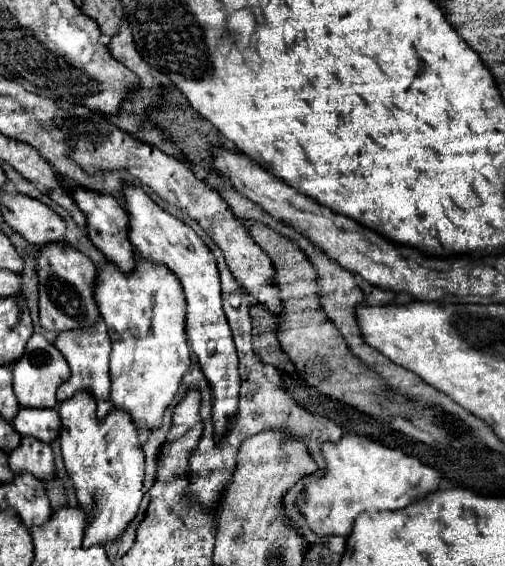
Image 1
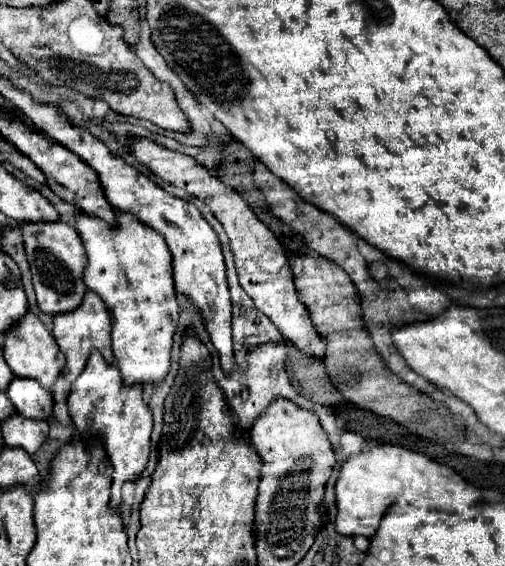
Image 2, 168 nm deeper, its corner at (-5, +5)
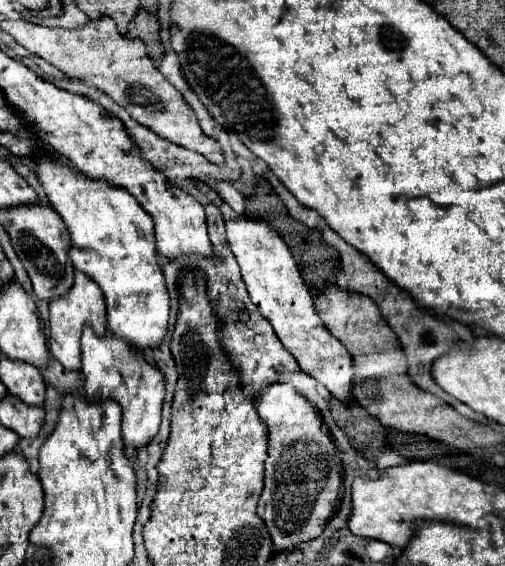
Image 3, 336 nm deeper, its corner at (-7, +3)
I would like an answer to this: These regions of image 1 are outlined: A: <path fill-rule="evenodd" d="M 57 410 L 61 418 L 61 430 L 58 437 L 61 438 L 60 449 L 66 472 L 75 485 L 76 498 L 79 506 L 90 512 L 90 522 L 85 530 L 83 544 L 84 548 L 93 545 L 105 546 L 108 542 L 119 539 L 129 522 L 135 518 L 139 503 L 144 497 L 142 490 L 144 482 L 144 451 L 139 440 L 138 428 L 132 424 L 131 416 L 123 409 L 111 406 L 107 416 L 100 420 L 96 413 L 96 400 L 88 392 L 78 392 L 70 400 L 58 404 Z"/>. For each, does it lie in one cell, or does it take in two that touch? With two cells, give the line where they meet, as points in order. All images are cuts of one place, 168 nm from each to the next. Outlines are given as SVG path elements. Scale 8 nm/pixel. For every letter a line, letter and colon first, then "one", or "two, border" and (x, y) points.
A: one

